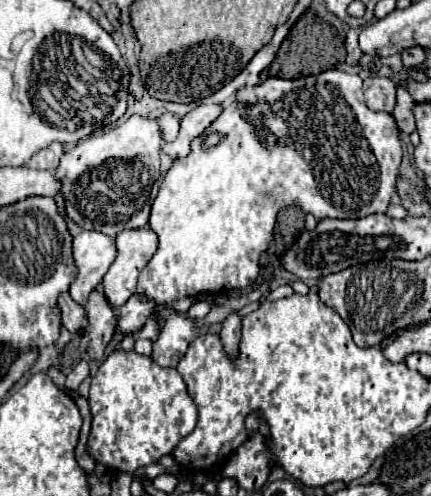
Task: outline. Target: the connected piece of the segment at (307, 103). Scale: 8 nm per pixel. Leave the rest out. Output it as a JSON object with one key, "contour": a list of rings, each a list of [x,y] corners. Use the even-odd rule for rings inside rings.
{"contour":[[[331,68],[317,76],[301,76],[291,80],[269,76],[257,86],[245,86],[237,90],[235,102],[225,106],[219,118],[191,142],[191,154],[173,162],[159,188],[149,218],[149,226],[159,236],[159,248],[145,266],[145,274],[139,276],[137,286],[137,292],[147,294],[163,306],[157,312],[161,318],[161,334],[153,344],[151,354],[159,366],[177,366],[195,336],[193,322],[189,318],[181,318],[171,304],[191,294],[227,292],[247,288],[255,282],[259,276],[259,258],[273,240],[273,228],[281,208],[299,206],[305,214],[313,214],[317,220],[365,218],[375,212],[387,212],[391,188],[395,190],[397,186],[403,158],[399,128],[391,114],[373,112],[365,106],[361,82],[363,80],[357,74]],[[261,102],[271,104],[271,110],[275,112],[249,120],[239,110],[239,104]],[[257,122],[261,124],[261,138],[255,134]]]}

